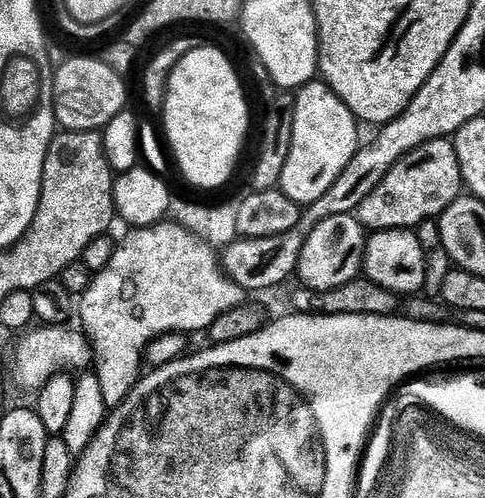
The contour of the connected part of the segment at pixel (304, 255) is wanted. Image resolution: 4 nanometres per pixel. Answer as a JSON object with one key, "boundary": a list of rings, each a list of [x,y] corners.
{"boundary":[[[333,214],[328,216],[328,220],[316,224],[316,232],[312,232],[308,236],[308,240],[300,252],[300,260],[296,271],[297,281],[302,281],[301,285],[309,291],[335,290],[340,288],[340,284],[348,284],[353,278],[357,278],[363,273],[366,261],[367,237],[366,227],[358,221],[354,214]]]}

